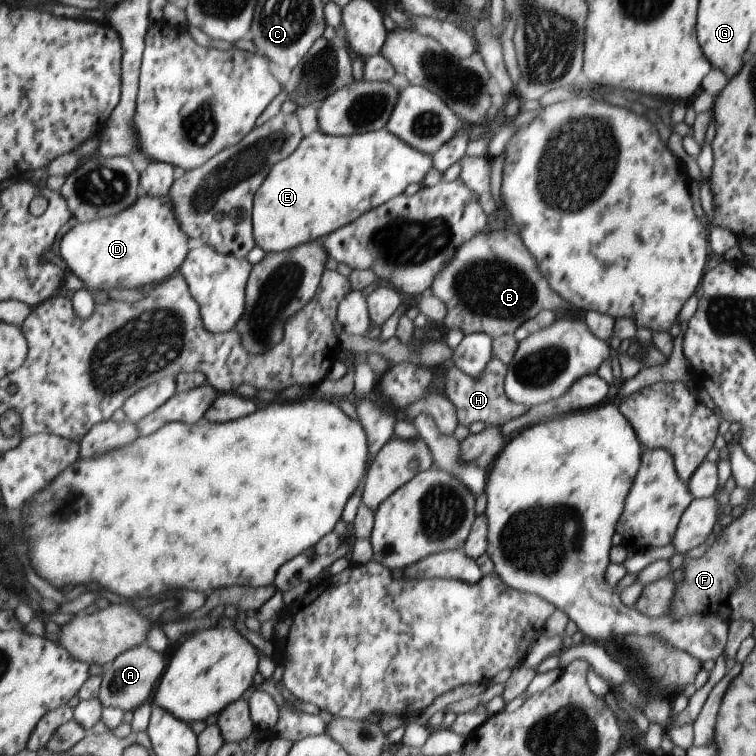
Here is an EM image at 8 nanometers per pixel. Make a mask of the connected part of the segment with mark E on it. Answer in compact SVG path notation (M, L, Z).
M386 127L353 135L327 135L316 130L304 137L299 148L289 158L278 162L254 198L251 217L254 237L265 253L285 252L312 241L320 240L334 230L355 221L363 213L399 196L412 184L423 180L432 168L432 156L413 150Z

